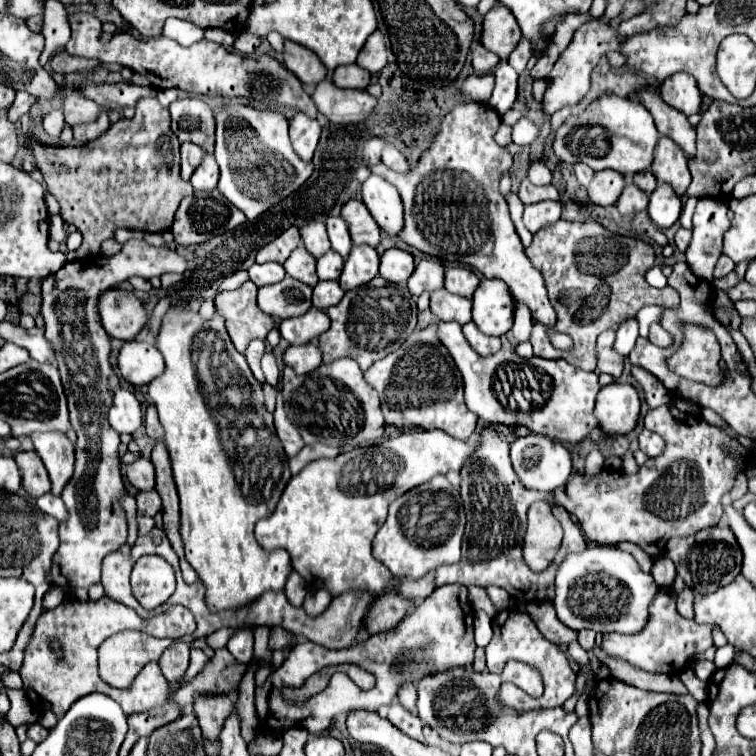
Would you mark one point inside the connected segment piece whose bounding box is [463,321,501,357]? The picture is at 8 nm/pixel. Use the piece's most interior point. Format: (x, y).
(483, 344)

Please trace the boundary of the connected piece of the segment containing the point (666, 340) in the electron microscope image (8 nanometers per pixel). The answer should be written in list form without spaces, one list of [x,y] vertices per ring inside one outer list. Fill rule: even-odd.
[[[656,324],[656,326],[652,326],[650,328],[650,333],[648,339],[655,345],[660,347],[670,347],[673,345],[672,336],[661,328],[660,325]]]

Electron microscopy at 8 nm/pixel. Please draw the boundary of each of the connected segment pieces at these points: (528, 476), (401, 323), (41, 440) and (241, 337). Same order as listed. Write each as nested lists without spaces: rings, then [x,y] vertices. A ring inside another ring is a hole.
[[[523,435],[511,445],[511,463],[515,469],[515,475],[527,489],[537,489],[543,493],[551,493],[557,487],[563,487],[571,475],[571,455],[569,451],[543,435]]]
[[[375,277],[371,283],[361,285],[345,293],[345,297],[327,309],[331,327],[319,337],[323,351],[323,363],[331,363],[339,357],[351,357],[367,371],[375,361],[387,357],[413,333],[417,325],[417,303],[413,301],[407,285],[389,283],[383,277]]]
[[[57,431],[33,433],[31,441],[49,471],[51,485],[53,485],[51,493],[61,495],[65,483],[73,475],[73,463],[75,463],[73,443],[67,439],[65,433],[57,433]]]
[[[245,281],[235,291],[223,291],[215,297],[215,309],[225,317],[227,333],[239,353],[245,353],[249,341],[265,339],[273,329],[273,319],[257,307],[257,287]]]

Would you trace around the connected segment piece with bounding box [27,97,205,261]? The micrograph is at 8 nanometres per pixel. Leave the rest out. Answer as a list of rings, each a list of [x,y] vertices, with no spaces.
[[[143,97],[137,103],[137,113],[133,119],[121,119],[121,121],[113,123],[107,129],[107,133],[103,133],[103,137],[99,137],[99,139],[86,145],[43,147],[43,145],[39,145],[37,139],[27,137],[27,141],[33,149],[33,157],[37,161],[37,167],[45,177],[49,193],[53,193],[61,205],[63,221],[73,223],[83,235],[81,247],[73,253],[67,253],[67,261],[93,257],[95,253],[99,253],[99,245],[105,239],[113,237],[115,227],[141,229],[141,231],[153,231],[153,233],[171,229],[179,201],[185,195],[193,193],[189,177],[197,169],[205,151],[195,143],[183,143],[181,145],[181,177],[185,179],[183,181],[179,177],[179,141],[171,133],[169,121],[171,121],[169,111],[165,107],[161,107],[161,103],[155,97]]]

